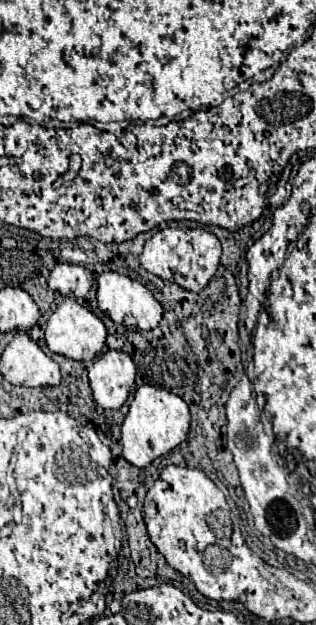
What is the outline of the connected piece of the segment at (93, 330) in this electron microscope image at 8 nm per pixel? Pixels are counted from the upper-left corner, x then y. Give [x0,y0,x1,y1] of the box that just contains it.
[46,298,106,360]

